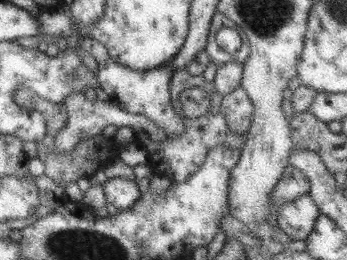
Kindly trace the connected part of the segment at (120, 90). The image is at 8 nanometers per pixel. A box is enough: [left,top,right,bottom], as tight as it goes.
[84,41,185,137]

